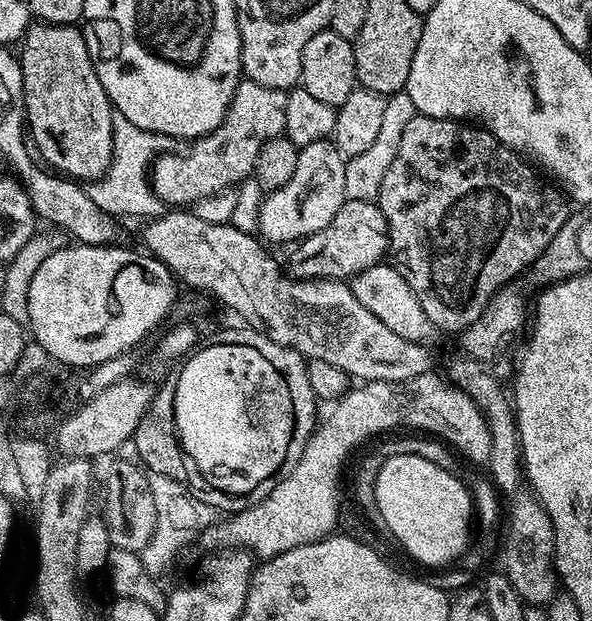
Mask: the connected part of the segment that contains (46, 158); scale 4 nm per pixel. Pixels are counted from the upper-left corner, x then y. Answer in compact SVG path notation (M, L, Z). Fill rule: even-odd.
M32 24L25 28L18 45L18 60L24 84L24 115L31 144L38 157L40 152L39 160L49 170L81 183L95 183L108 172L112 162L112 101L106 95L102 83L98 83L98 71L94 71L86 39L76 25Z

